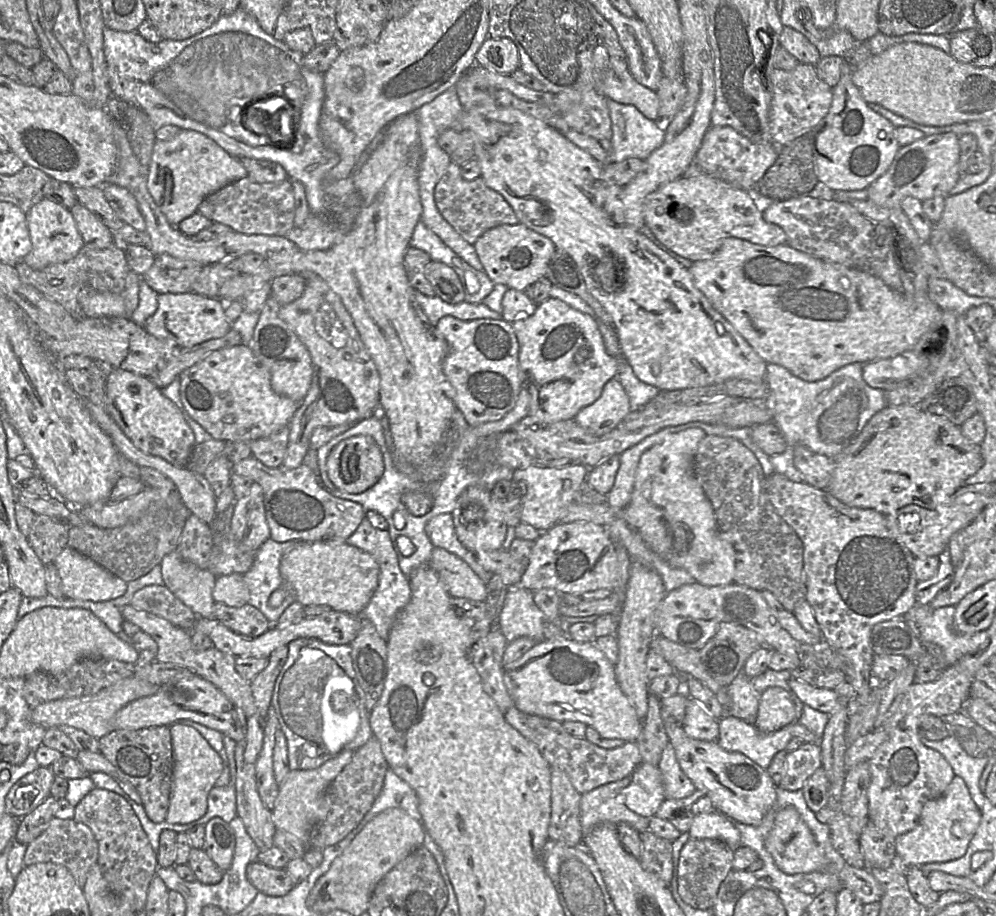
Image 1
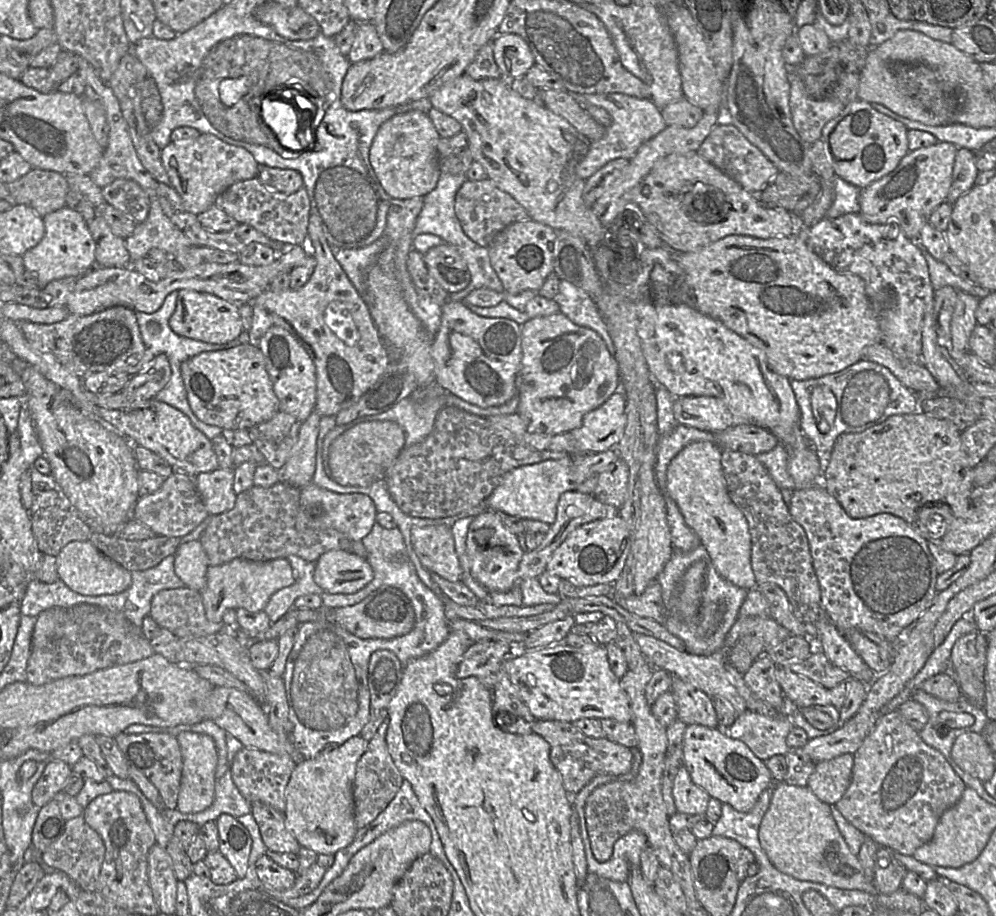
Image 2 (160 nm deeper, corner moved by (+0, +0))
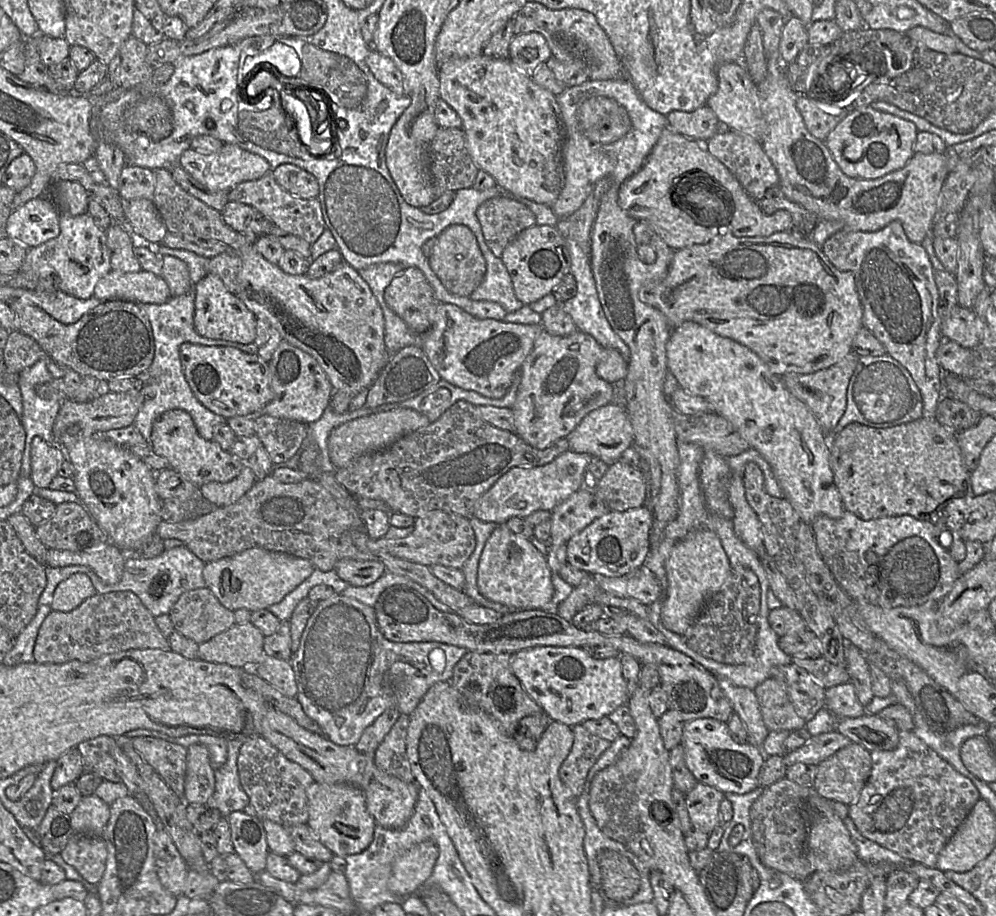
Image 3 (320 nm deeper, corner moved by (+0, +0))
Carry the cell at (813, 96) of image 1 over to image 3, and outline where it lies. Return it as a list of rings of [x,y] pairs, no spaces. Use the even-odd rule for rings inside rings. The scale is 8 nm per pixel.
[[[798,94],[795,105],[800,112],[809,133],[815,138],[824,141],[835,126],[850,112],[844,109],[832,109],[831,101],[821,102],[811,100],[805,94]]]

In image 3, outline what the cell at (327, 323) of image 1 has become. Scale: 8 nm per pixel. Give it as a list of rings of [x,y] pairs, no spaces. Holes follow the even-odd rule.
[[[254,243],[249,244],[239,252],[234,253],[238,253],[241,258],[241,267],[237,276],[238,297],[245,303],[248,309],[256,315],[257,318],[267,320],[270,323],[271,327],[275,328],[284,340],[314,357],[327,375],[334,391],[358,394],[360,391],[362,391],[363,389],[368,389],[373,384],[373,382],[377,379],[378,375],[386,365],[391,354],[389,354],[388,350],[385,347],[384,318],[382,309],[375,296],[373,295],[370,287],[368,286],[366,281],[360,276],[357,270],[355,270],[348,263],[342,262],[333,271],[325,274],[322,277],[312,279],[307,277],[305,274],[290,275],[285,273],[278,265],[272,264],[267,261],[254,248]]]

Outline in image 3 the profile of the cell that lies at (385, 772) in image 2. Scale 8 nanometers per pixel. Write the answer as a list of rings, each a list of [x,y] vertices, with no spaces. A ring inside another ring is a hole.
[[[408,715],[399,718],[373,753],[375,765],[383,772],[406,783],[413,783],[414,776],[406,753]]]

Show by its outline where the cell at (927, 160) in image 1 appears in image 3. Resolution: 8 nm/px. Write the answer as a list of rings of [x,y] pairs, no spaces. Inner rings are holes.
[[[786,67],[785,71],[767,72],[765,79],[757,84],[757,87],[761,110],[768,127],[768,133],[761,144],[778,173],[778,185],[789,200],[798,203],[820,220],[842,222],[843,229],[849,231],[873,232],[884,228],[892,221],[900,221],[907,238],[913,243],[921,243],[927,233],[932,232],[938,196],[949,173],[944,153],[914,153],[903,168],[877,179],[848,177],[833,159],[825,142],[815,138],[807,130],[795,105],[798,94],[790,87]]]

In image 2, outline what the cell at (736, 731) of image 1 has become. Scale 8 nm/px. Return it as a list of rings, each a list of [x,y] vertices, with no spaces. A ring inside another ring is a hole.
[[[746,710],[738,714],[734,723],[722,729],[728,736],[744,742],[761,760],[767,761],[774,755],[786,755],[790,749],[786,737],[794,724],[787,715],[765,716]]]

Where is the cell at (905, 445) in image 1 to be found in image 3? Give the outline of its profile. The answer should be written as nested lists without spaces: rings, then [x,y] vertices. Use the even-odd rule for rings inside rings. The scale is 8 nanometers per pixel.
[[[923,416],[909,423],[882,428],[853,422],[831,437],[829,444],[830,466],[844,509],[861,520],[909,515],[919,520],[933,521],[948,504],[960,499],[965,502],[975,496],[971,472],[964,463],[957,434],[934,418]]]

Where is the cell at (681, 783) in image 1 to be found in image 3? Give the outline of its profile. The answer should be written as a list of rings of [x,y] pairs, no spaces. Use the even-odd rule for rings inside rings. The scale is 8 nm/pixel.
[[[698,782],[685,795],[686,807],[694,829],[710,834],[720,825],[719,807],[725,793]]]

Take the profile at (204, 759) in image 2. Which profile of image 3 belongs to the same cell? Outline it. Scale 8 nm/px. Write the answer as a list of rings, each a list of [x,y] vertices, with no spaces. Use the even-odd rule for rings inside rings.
[[[193,744],[187,748],[183,798],[187,804],[205,804],[215,790],[215,776],[207,748]]]

